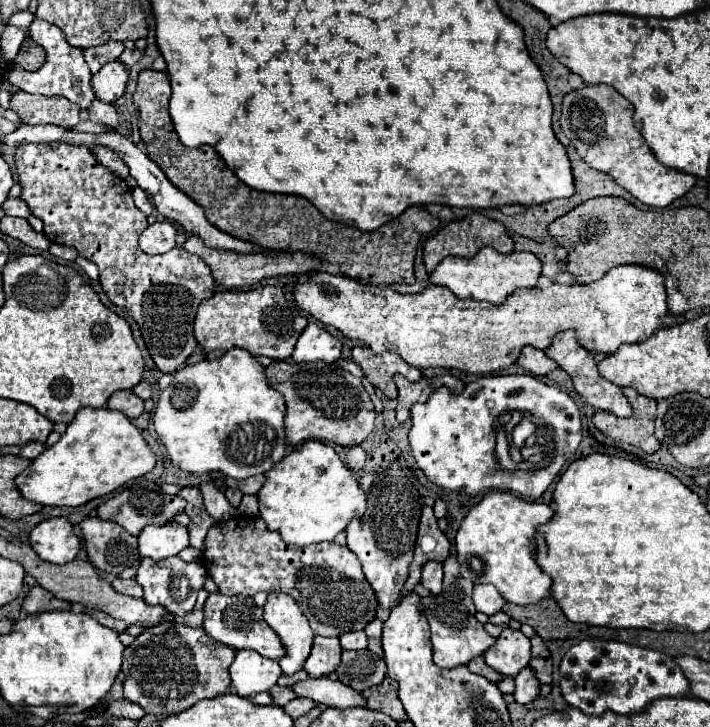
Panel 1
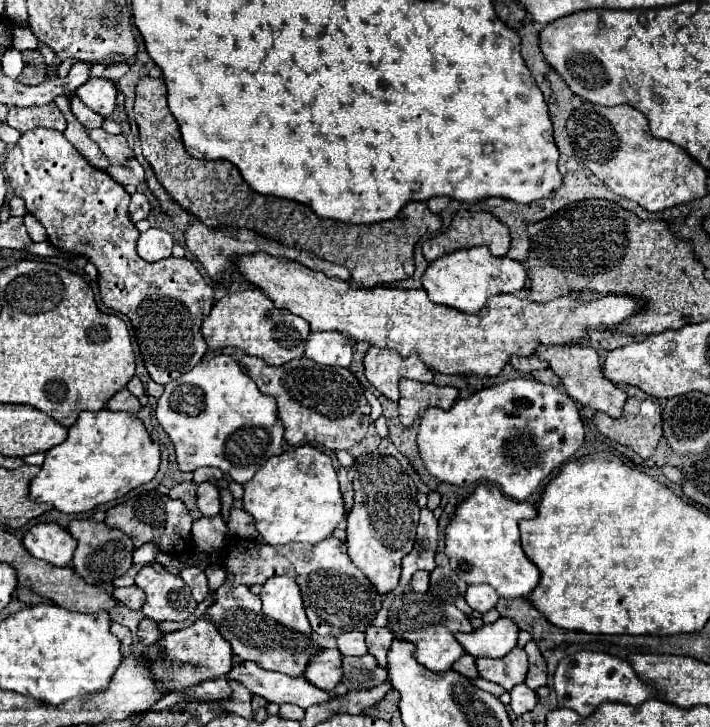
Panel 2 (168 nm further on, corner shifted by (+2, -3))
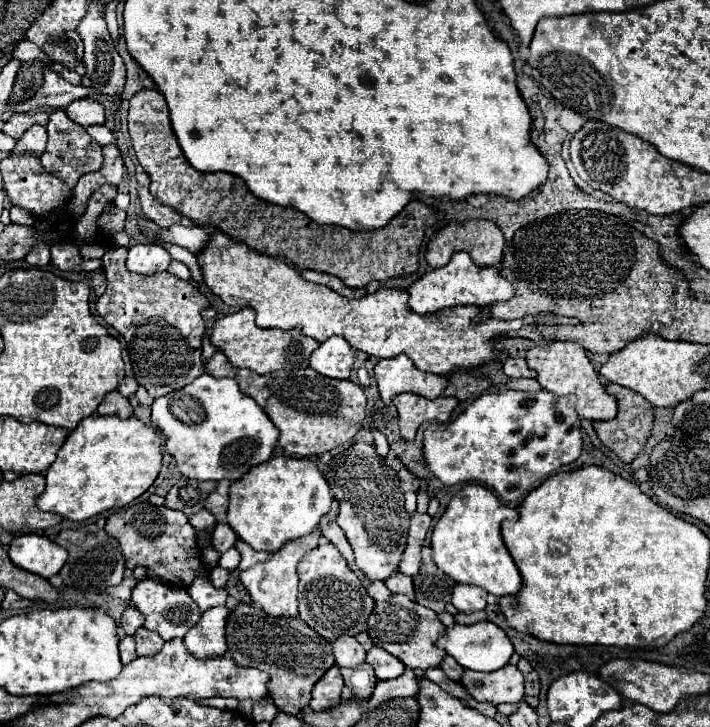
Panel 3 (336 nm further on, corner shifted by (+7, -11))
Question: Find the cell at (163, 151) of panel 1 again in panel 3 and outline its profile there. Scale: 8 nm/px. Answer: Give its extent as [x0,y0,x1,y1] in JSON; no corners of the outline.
[129,90,433,288]

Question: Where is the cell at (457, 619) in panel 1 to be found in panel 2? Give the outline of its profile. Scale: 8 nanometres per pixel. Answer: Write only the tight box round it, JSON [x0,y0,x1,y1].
[390,592,474,672]

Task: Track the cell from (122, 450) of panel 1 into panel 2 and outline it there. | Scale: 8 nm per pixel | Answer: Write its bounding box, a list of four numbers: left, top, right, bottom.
[30,410,160,514]

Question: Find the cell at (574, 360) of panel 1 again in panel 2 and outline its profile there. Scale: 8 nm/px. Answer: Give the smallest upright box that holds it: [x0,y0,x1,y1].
[536,344,626,418]

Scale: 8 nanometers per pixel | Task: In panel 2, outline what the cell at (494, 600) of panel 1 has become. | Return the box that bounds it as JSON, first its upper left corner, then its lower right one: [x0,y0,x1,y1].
[466,586,498,614]

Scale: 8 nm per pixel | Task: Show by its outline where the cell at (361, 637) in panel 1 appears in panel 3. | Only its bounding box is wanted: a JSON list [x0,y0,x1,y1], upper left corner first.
[333,636,365,668]

